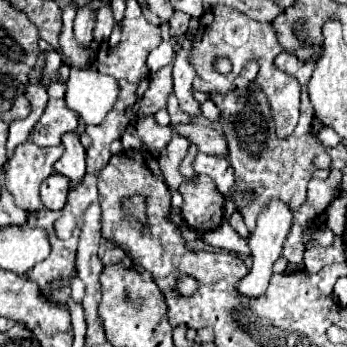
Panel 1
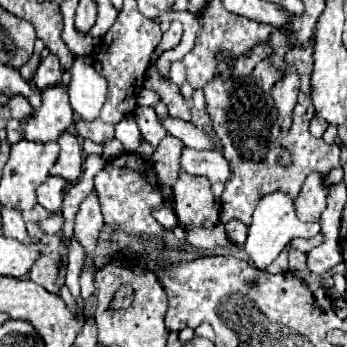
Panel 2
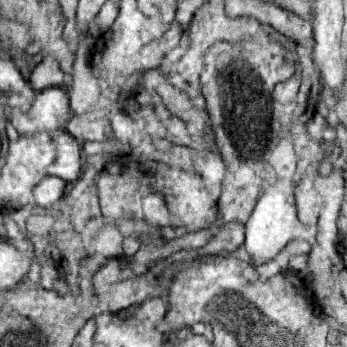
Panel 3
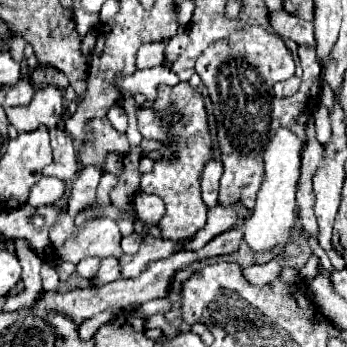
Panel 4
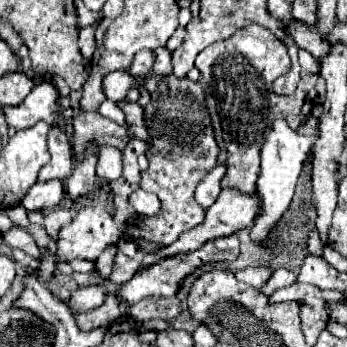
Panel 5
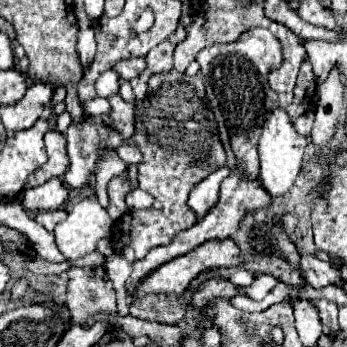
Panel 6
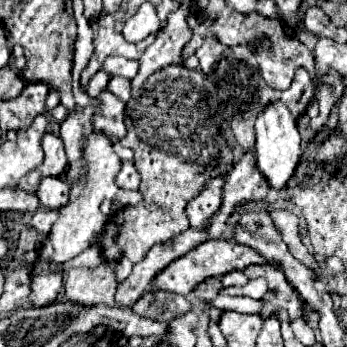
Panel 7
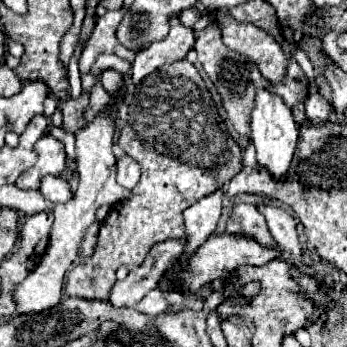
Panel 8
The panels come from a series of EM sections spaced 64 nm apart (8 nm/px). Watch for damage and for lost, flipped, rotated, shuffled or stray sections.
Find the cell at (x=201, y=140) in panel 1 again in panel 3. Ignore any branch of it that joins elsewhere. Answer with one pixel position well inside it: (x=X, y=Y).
(x=162, y=122)

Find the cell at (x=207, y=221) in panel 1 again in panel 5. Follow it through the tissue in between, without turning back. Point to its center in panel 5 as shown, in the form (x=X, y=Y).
(x=183, y=150)

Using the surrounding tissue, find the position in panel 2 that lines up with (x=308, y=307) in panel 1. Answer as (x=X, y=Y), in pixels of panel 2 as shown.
(x=308, y=307)

